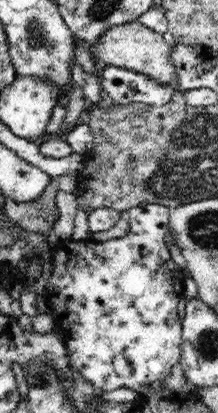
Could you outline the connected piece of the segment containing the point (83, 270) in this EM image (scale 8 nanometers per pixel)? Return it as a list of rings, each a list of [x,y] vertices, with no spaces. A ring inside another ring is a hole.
[[[144,202],[128,210],[130,231],[124,237],[106,242],[91,238],[84,241],[68,238],[50,245],[53,273],[49,276],[43,295],[51,309],[55,328],[61,330],[65,344],[72,352],[72,364],[100,393],[119,388],[142,391],[156,380],[166,378],[174,365],[181,362],[183,320],[177,308],[184,292],[184,276],[172,261],[169,246],[164,242],[164,236],[169,231],[171,211],[162,204]]]

